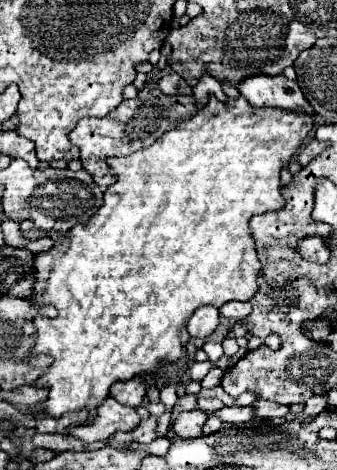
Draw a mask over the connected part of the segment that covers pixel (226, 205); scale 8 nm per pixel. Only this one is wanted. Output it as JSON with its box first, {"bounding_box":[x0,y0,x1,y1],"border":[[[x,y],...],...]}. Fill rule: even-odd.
{"bounding_box":[30,96,314,418],"border":[[[210,96],[210,102],[200,108],[192,118],[180,122],[178,128],[164,132],[154,144],[148,148],[142,148],[130,156],[124,158],[108,158],[108,166],[116,172],[116,184],[112,184],[106,194],[104,194],[104,206],[92,216],[92,220],[86,226],[76,226],[66,234],[66,240],[54,244],[52,250],[36,254],[36,272],[38,272],[38,282],[36,282],[36,292],[30,298],[34,304],[52,304],[58,310],[58,318],[36,318],[36,336],[34,336],[34,348],[32,352],[44,352],[54,358],[54,364],[46,370],[46,374],[36,380],[36,386],[48,386],[48,400],[40,402],[36,406],[38,412],[48,412],[50,416],[58,418],[64,412],[70,410],[80,410],[88,408],[90,412],[96,412],[96,406],[100,406],[110,392],[110,386],[114,382],[126,382],[132,376],[140,374],[146,382],[146,386],[156,386],[164,388],[166,384],[174,382],[178,374],[186,368],[188,356],[184,342],[188,342],[188,332],[186,324],[192,312],[200,306],[216,306],[220,308],[222,304],[230,300],[252,300],[258,282],[256,278],[262,274],[262,264],[256,256],[256,246],[254,238],[250,232],[250,218],[256,214],[264,214],[266,210],[280,210],[284,206],[284,198],[280,194],[282,184],[280,184],[280,172],[284,166],[288,166],[290,158],[296,154],[296,150],[302,146],[310,130],[314,128],[314,116],[308,116],[304,110],[280,110],[280,108],[254,108],[244,96],[240,98],[228,98],[226,102],[216,100]]]}

